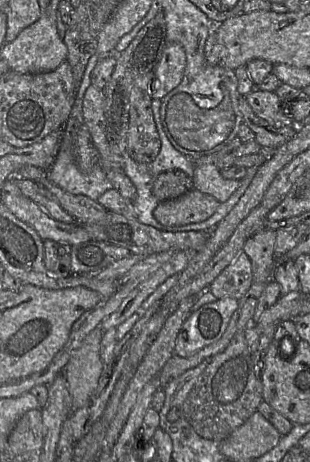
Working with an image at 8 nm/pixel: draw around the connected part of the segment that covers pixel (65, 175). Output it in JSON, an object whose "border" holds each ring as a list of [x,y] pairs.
{"border":[[[75,99],[69,118],[63,126],[63,137],[59,152],[54,163],[48,169],[48,178],[68,193],[84,195],[96,201],[104,192],[112,189],[113,186],[100,166],[100,159],[98,165],[89,173],[82,172],[77,166],[74,156],[74,142],[76,132],[81,126],[85,126],[82,115],[82,99]]]}

